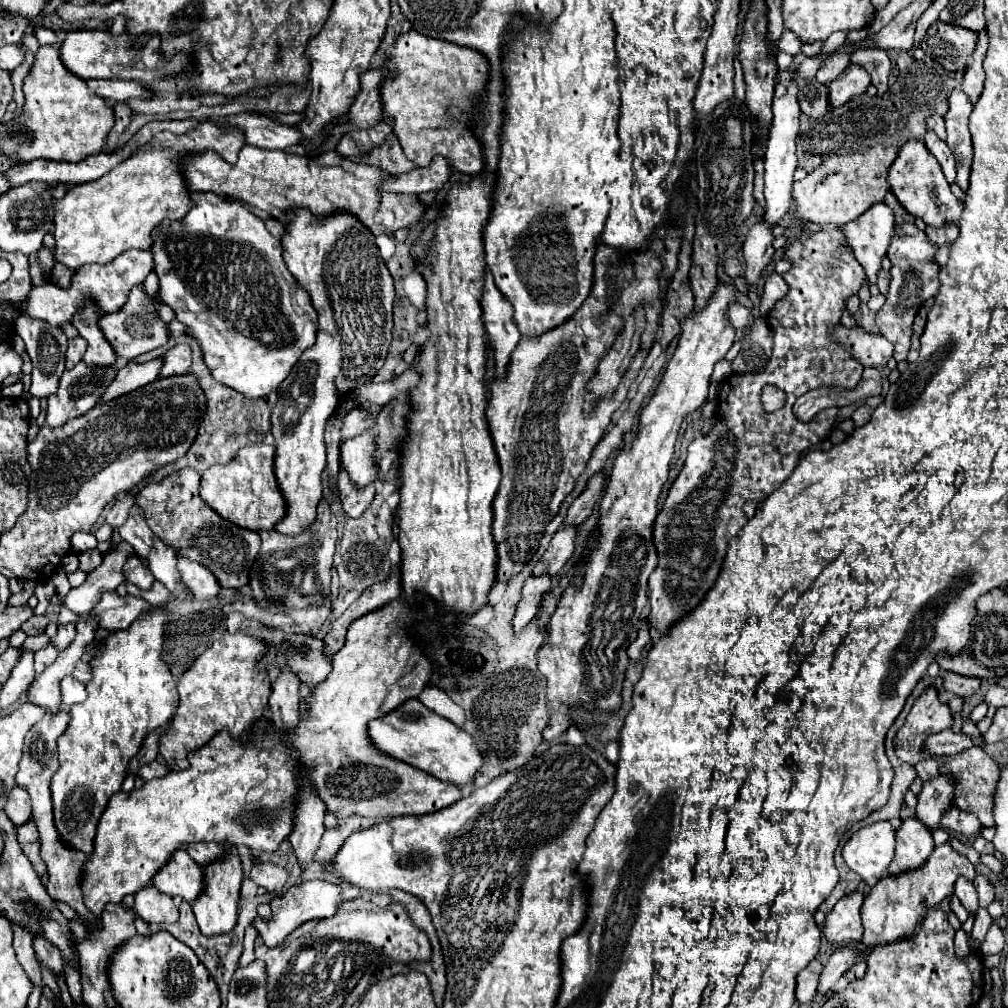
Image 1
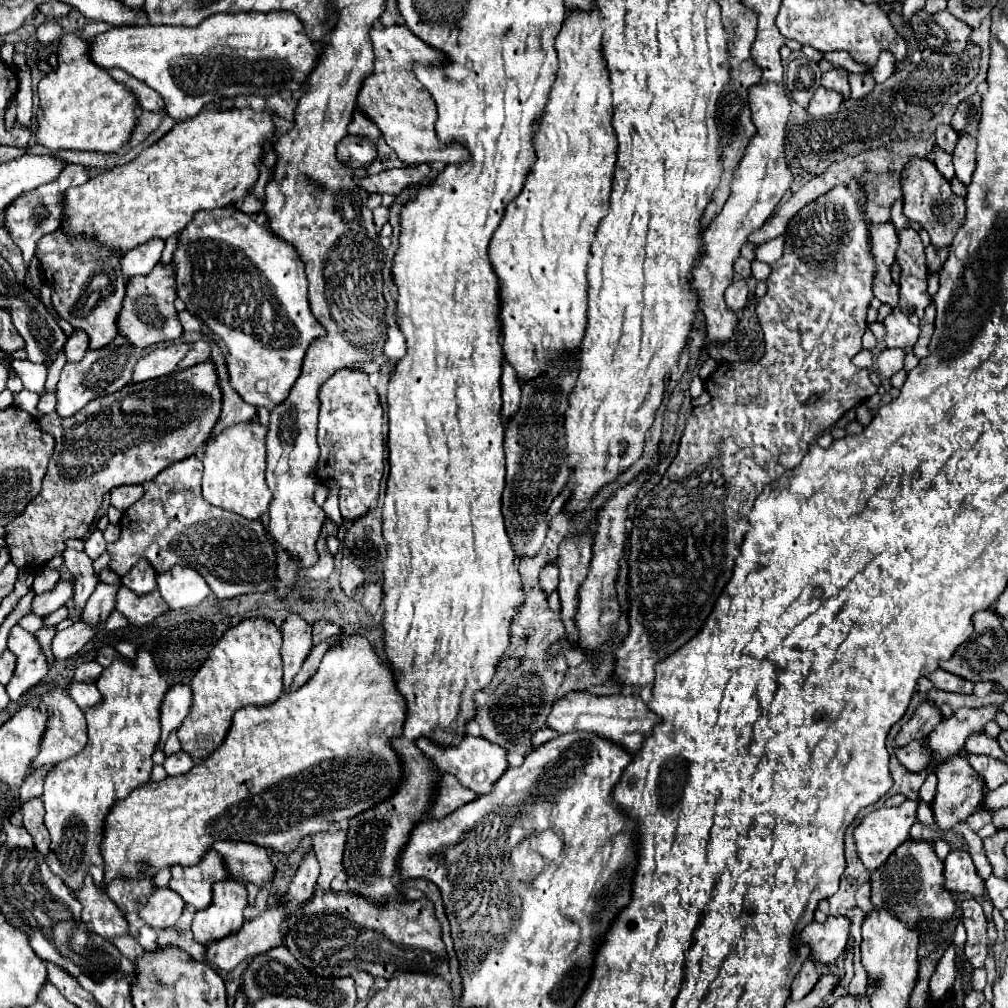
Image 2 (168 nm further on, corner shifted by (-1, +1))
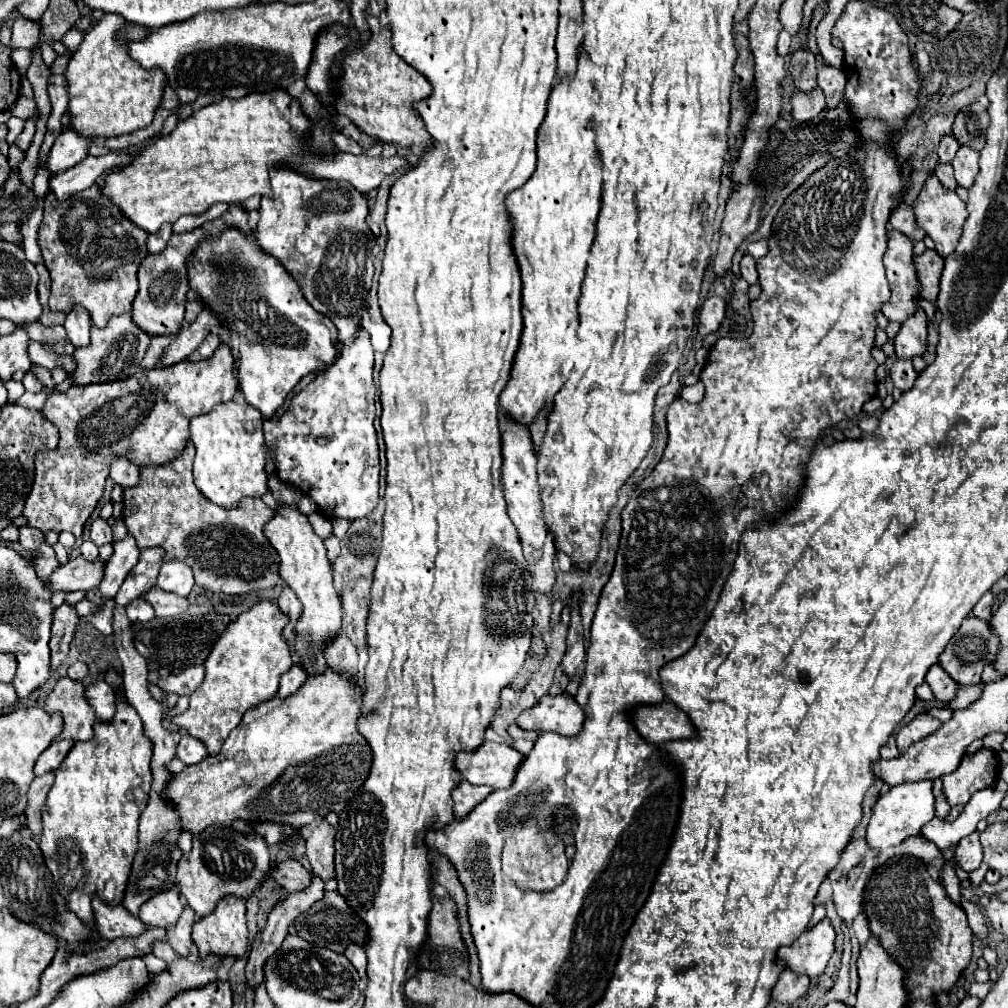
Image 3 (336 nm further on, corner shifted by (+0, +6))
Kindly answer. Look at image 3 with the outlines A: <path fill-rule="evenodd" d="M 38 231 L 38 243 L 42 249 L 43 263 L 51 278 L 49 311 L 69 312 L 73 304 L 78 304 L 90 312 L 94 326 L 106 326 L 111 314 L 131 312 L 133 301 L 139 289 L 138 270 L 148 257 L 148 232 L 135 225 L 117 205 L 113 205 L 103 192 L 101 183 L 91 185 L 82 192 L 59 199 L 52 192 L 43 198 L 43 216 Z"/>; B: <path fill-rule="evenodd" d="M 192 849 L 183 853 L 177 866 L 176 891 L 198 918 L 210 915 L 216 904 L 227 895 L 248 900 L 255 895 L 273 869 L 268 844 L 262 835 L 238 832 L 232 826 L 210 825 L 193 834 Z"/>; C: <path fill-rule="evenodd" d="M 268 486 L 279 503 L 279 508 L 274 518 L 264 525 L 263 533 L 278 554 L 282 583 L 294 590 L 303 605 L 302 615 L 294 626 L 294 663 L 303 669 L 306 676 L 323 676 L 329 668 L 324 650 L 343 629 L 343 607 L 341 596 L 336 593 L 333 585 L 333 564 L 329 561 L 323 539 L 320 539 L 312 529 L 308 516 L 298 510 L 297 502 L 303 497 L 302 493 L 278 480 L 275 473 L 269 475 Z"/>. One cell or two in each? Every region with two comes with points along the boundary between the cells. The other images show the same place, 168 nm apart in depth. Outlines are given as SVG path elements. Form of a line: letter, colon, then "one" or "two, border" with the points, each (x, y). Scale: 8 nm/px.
A: one
B: one
C: one

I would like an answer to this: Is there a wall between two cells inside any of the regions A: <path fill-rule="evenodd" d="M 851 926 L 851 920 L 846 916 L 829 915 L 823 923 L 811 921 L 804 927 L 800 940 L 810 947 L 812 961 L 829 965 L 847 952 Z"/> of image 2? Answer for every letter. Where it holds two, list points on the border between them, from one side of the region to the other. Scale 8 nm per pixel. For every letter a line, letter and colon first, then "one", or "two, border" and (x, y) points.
A: one

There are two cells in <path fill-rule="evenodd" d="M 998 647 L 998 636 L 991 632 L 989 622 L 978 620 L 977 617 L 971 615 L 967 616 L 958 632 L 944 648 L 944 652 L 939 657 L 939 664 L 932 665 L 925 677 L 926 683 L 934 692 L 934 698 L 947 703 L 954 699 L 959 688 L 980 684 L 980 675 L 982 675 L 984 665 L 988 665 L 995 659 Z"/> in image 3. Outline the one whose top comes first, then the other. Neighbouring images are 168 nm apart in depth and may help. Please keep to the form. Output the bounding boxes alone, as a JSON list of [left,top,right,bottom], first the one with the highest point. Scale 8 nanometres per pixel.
[[939,615,998,688],[925,664,959,703]]

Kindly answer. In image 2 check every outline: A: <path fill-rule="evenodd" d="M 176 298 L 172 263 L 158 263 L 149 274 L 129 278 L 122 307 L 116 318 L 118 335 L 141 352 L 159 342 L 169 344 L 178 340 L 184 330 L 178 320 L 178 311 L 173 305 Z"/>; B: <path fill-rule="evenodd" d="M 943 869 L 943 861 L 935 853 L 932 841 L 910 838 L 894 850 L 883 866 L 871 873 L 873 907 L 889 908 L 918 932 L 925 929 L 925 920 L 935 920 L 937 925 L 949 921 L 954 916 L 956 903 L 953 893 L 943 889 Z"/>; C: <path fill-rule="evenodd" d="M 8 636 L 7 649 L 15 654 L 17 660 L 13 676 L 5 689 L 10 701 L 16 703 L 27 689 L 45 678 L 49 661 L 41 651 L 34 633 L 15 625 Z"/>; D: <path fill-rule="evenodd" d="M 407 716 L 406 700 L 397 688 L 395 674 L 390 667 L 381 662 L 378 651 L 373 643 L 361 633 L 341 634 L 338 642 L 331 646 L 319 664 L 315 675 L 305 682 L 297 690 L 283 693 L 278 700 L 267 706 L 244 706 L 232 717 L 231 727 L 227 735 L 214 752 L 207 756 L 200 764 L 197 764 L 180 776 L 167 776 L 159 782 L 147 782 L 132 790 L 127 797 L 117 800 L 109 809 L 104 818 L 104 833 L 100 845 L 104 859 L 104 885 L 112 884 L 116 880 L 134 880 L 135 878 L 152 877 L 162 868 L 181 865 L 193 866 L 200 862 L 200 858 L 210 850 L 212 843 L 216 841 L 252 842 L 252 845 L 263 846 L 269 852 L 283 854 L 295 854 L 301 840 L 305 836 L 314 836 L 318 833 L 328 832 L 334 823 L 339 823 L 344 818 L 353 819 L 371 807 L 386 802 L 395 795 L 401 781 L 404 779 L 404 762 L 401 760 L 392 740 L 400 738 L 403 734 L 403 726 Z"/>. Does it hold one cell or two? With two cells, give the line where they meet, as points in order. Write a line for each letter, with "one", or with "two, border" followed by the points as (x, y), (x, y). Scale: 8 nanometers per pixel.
A: one
B: one
C: one
D: one

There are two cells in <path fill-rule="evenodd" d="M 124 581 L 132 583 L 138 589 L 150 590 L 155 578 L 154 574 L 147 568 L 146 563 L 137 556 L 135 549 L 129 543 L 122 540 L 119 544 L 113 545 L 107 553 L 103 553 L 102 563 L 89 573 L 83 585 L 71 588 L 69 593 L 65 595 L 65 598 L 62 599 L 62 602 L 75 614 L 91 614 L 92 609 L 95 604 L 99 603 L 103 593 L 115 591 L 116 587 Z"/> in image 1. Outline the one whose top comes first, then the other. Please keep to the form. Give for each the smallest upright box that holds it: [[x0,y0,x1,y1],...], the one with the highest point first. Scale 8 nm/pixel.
[[62,541,137,614],[123,555,154,590]]

